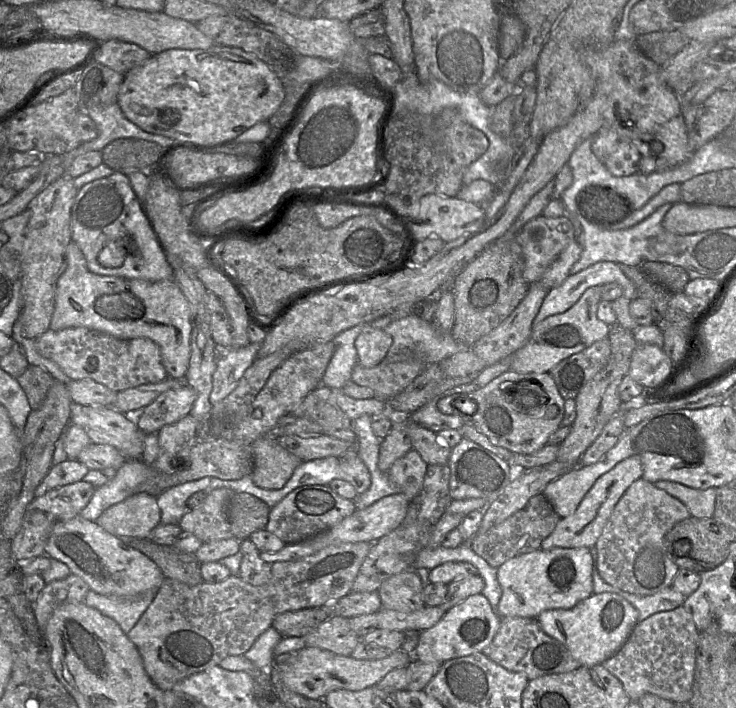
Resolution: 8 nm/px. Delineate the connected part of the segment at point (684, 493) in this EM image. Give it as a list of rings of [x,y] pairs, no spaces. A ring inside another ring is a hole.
[[[660,480],[654,485],[680,500],[696,518],[714,516],[717,488],[694,489],[683,484]]]

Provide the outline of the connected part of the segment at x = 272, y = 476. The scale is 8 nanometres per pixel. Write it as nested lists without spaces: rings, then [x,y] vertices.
[[[263,436],[251,444],[253,483],[265,490],[278,490],[289,480],[302,461],[282,448],[276,438]]]

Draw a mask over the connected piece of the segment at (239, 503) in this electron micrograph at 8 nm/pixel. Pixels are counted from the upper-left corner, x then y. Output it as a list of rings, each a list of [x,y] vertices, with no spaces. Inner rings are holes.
[[[234,493],[228,504],[228,521],[233,538],[241,541],[264,529],[270,513],[269,506],[248,493]]]

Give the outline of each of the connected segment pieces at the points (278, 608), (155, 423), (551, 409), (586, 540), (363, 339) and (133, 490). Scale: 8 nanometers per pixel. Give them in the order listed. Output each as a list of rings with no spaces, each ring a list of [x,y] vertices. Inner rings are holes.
[[[343,542],[299,560],[272,563],[271,577],[261,586],[253,586],[232,575],[218,583],[201,582],[195,586],[165,577],[151,604],[126,635],[137,647],[145,671],[154,684],[163,691],[171,690],[178,681],[218,666],[228,656],[244,655],[255,640],[272,626],[276,615],[321,607],[350,593],[371,546],[369,542]]]
[[[187,384],[170,389],[142,410],[134,411],[135,424],[144,434],[158,433],[163,426],[190,414],[195,400],[196,394]]]
[[[509,370],[472,393],[442,397],[437,408],[443,414],[461,417],[496,446],[512,453],[531,454],[543,448],[549,437],[561,427],[564,401],[549,372],[517,373]],[[514,390],[535,394],[539,398],[539,404],[532,409],[522,409],[511,396]]]
[[[631,456],[616,464],[597,479],[572,515],[560,519],[553,532],[542,542],[541,549],[594,547],[621,497],[642,476],[643,465],[638,456]]]
[[[384,329],[361,333],[355,340],[357,363],[366,368],[379,365],[387,356],[393,339]]]
[[[127,459],[113,479],[95,489],[79,515],[96,521],[104,510],[133,494],[148,493],[159,496],[163,491],[160,492],[155,484],[156,476],[157,473],[145,466],[141,459]]]

